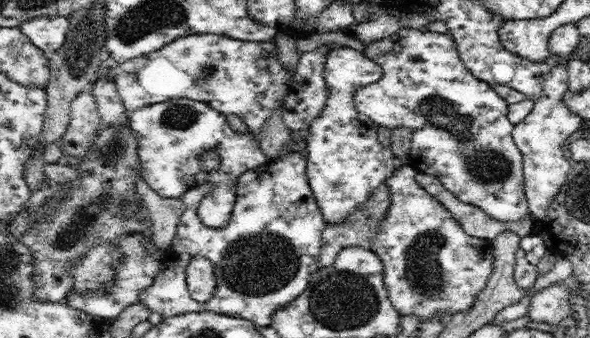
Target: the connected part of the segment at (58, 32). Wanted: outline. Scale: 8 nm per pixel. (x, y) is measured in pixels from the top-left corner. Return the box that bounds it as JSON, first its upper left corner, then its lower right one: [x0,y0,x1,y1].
[20,17,69,53]

